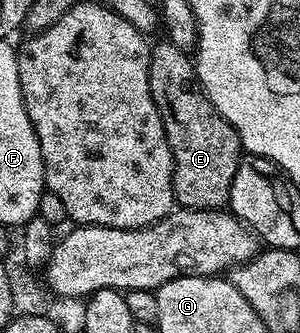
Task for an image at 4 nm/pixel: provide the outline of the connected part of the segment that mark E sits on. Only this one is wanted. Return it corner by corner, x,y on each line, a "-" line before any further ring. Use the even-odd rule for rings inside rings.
169,42
155,43
150,50
148,82
172,150
175,201
183,208
225,209
244,149
234,127
215,110
202,91
195,61

